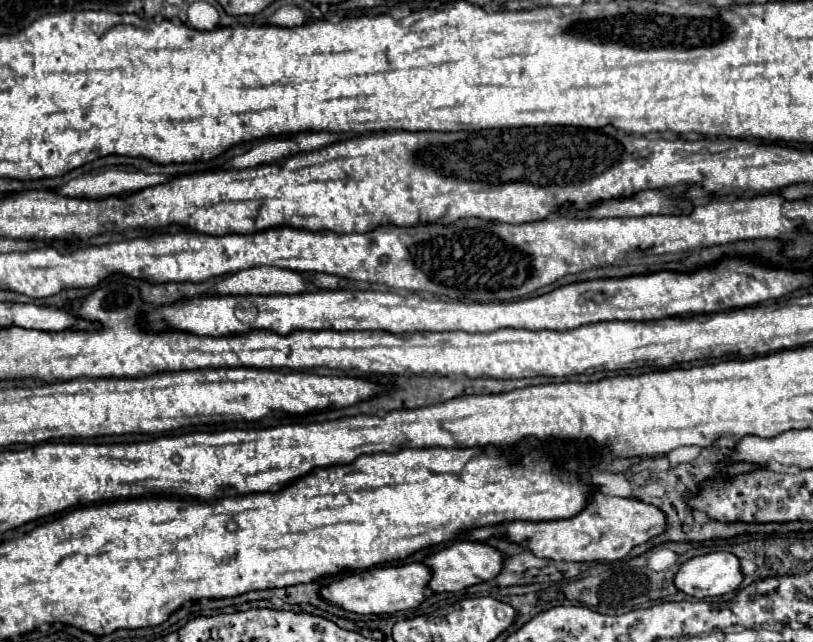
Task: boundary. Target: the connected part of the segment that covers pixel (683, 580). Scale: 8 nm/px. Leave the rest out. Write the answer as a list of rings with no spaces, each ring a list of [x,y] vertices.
[[[709,553],[689,559],[675,577],[675,587],[697,599],[735,591],[743,581],[739,559],[733,553]]]

